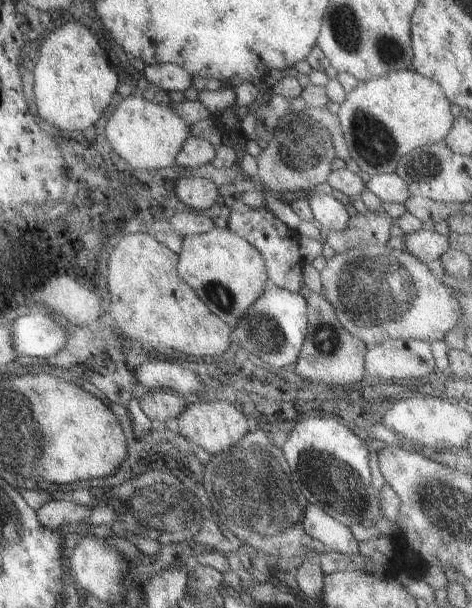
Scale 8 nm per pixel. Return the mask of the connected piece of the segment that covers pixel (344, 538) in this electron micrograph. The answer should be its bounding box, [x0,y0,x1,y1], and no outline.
[302,504,358,554]

